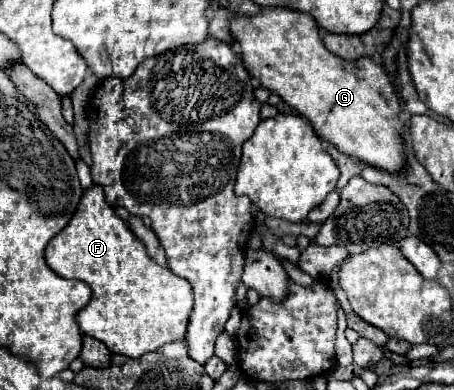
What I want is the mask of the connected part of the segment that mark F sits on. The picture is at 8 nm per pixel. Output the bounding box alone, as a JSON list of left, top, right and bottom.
[46,186,192,358]

